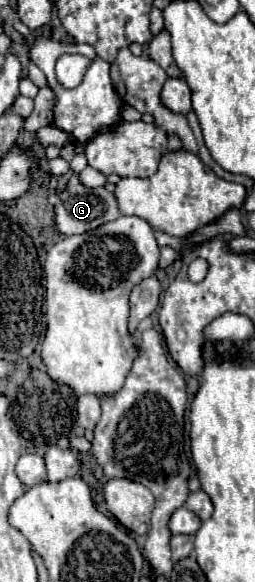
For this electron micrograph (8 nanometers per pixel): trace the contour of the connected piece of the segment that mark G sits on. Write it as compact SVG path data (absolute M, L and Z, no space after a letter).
M77 153L71 161L71 179L67 183L67 187L61 191L61 203L55 207L55 223L57 223L57 229L59 233L63 235L79 235L79 233L87 233L87 231L93 231L97 229L99 225L103 223L109 223L109 221L115 221L121 213L117 209L117 201L115 201L115 195L109 193L107 189L103 187L95 187L95 189L89 189L85 187L81 181L79 181L79 173L87 167L87 159L83 153Z

